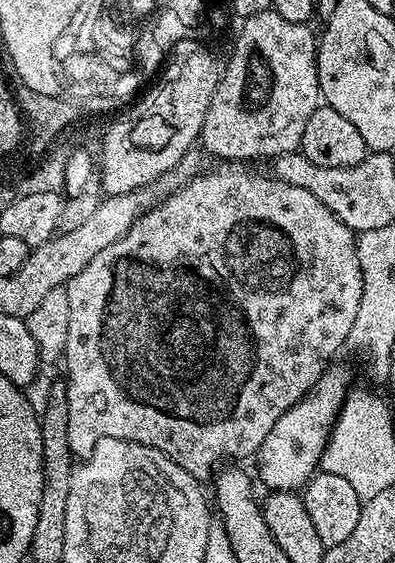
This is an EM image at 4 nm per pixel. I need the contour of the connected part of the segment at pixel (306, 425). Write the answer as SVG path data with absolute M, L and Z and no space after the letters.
M329 365L328 368L322 373L322 377L313 385L312 390L308 392L307 395L303 395L300 398L300 402L294 404L286 413L282 413L282 417L278 417L278 421L274 421L274 429L270 429L270 433L266 433L266 441L262 441L260 450L256 452L254 456L254 462L256 462L256 471L255 474L258 476L260 474L260 479L262 482L268 486L267 490L269 492L274 491L296 491L297 489L303 488L307 484L308 480L312 478L313 475L317 474L318 468L320 466L320 458L324 452L324 447L328 444L328 436L332 433L332 427L336 424L336 419L340 415L340 411L344 407L344 401L348 398L348 392L350 390L350 384L352 375L344 367L336 367L337 365Z

